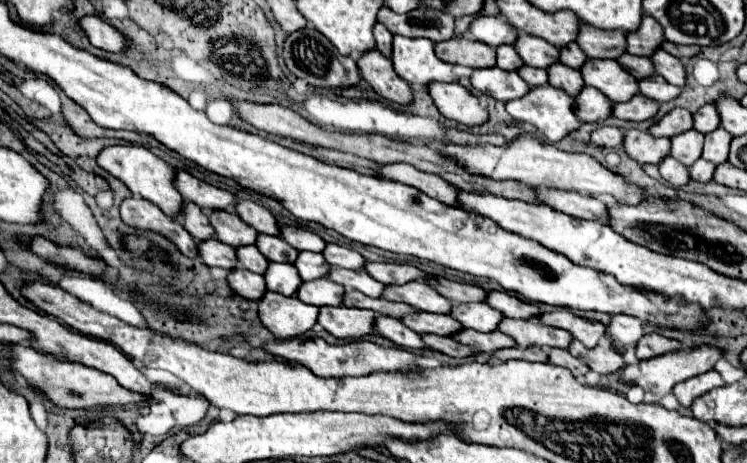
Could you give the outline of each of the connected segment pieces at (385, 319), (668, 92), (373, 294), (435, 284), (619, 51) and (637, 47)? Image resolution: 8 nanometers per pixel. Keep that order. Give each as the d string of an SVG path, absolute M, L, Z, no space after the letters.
M380 316L376 320L376 328L384 338L392 340L398 348L410 348L410 350L428 348L416 332L406 328L400 320L390 320L390 316Z
M652 76L650 80L640 80L640 94L644 94L646 98L652 98L656 102L668 102L668 100L674 100L678 98L682 92L682 88L674 86L674 84L668 84L662 76Z
M332 268L328 278L336 284L342 284L346 290L360 290L370 298L382 298L384 294L384 286L378 280L374 280L366 270L346 272L342 268Z
M444 278L438 280L430 280L430 286L438 290L438 294L442 294L444 298L462 304L462 302L486 302L488 292L484 288L472 286L472 284L460 284L460 282L450 282Z
M582 24L576 42L588 58L618 60L626 52L624 32L598 32L598 28L590 28L590 24Z
M644 16L642 28L638 28L638 32L634 32L634 36L628 36L628 52L650 58L662 46L664 40L666 38L664 38L662 26L654 18Z

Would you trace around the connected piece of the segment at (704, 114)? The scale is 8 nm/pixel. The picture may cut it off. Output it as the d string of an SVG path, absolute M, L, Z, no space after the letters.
M706 104L702 106L696 114L694 114L694 128L702 134L710 134L720 126L720 114L716 110L716 106Z

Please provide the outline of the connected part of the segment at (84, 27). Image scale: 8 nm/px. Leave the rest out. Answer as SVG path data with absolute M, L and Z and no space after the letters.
M84 16L76 20L76 24L86 34L90 44L96 48L102 48L106 52L116 52L116 54L122 54L128 48L126 36L118 28L104 22L100 16Z

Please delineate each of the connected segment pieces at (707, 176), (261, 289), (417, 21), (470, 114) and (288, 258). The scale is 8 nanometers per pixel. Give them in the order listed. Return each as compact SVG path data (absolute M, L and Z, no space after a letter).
M700 158L690 166L690 176L692 176L692 180L698 180L698 182L710 182L712 174L714 174L714 168L716 168L714 164Z
M236 268L234 272L230 272L228 284L238 296L242 296L246 300L260 300L268 290L264 276L258 276L254 272L246 272L244 268Z
M390 8L378 12L378 22L392 34L406 38L428 38L432 42L444 42L454 36L454 18L438 10L414 10L408 14L396 14Z
M458 82L430 84L430 96L444 118L464 126L478 126L488 120L488 110L480 106L478 98Z
M260 234L256 246L258 246L258 250L264 252L264 256L270 262L288 262L288 264L294 264L294 260L298 258L298 250L292 248L286 240L282 240L278 236Z

